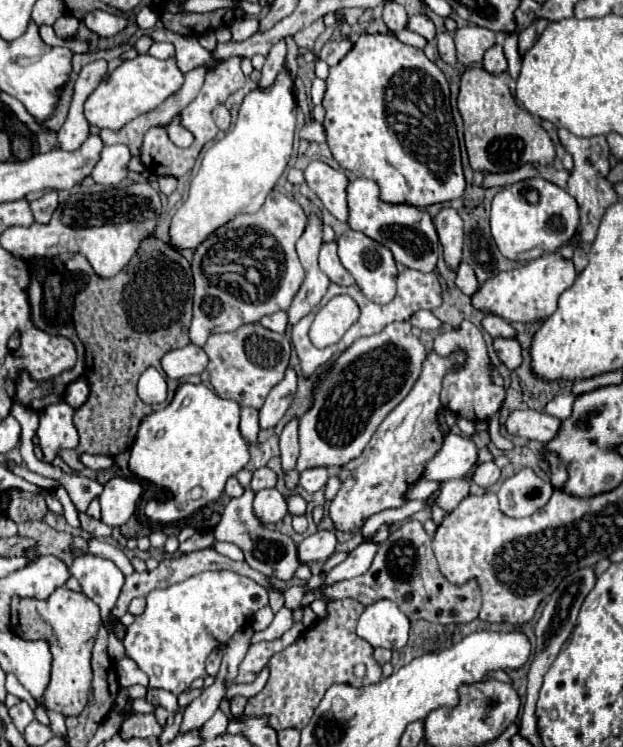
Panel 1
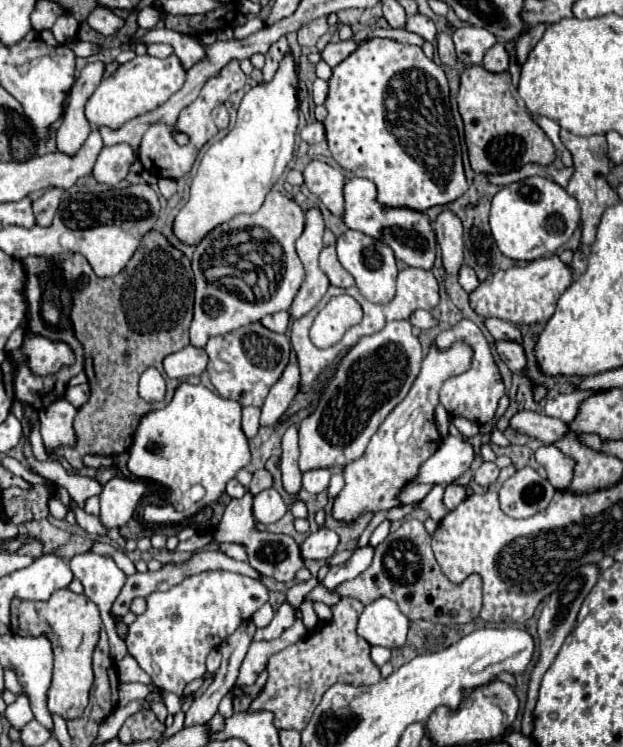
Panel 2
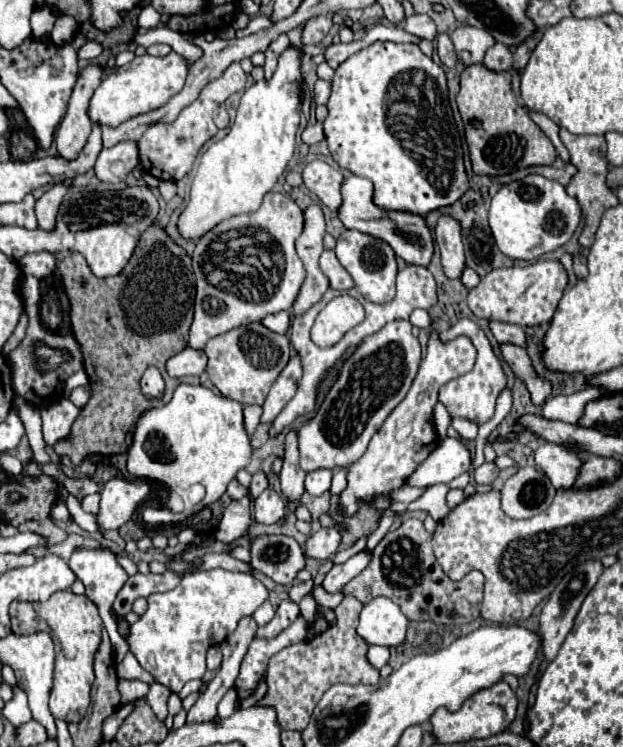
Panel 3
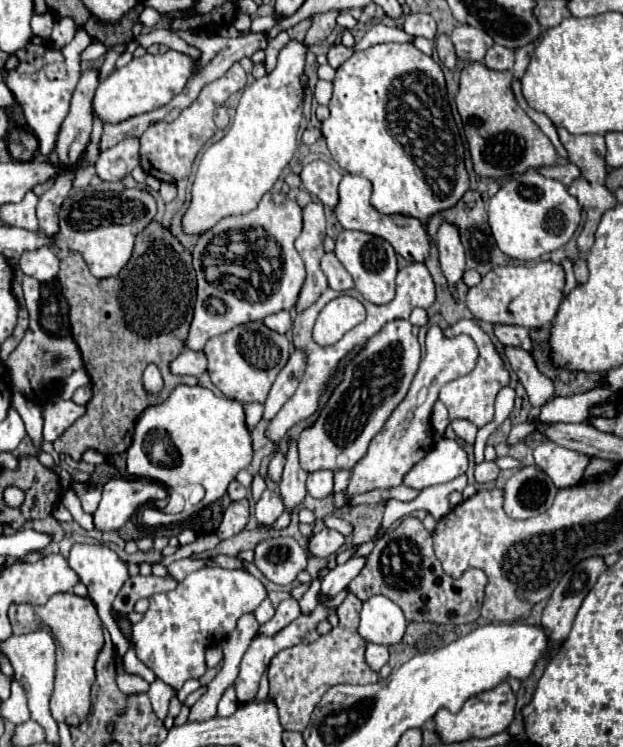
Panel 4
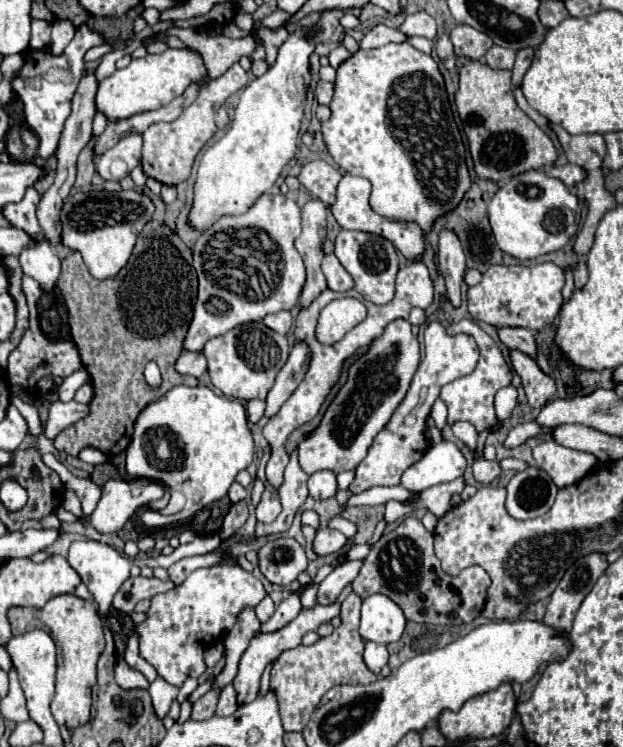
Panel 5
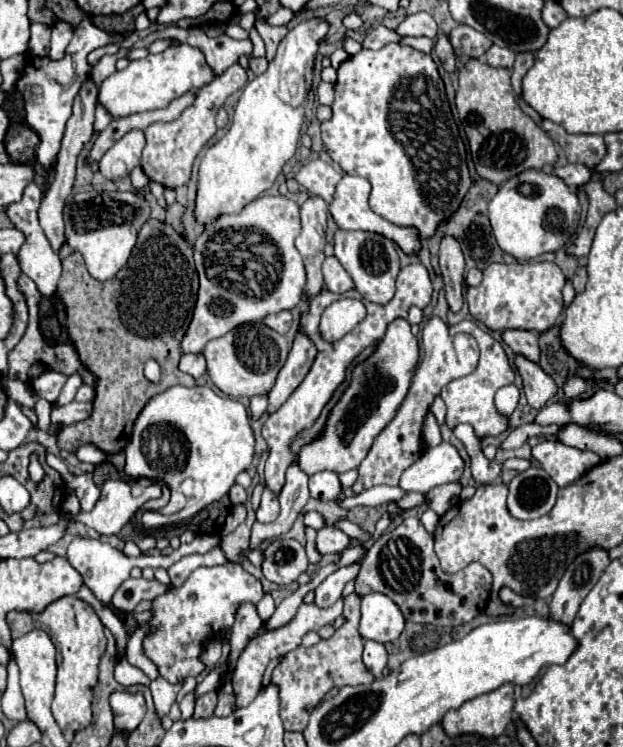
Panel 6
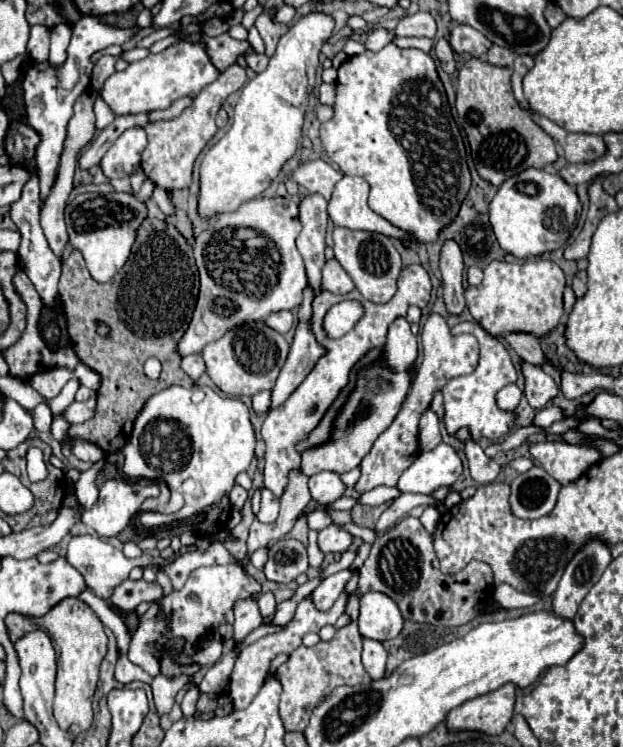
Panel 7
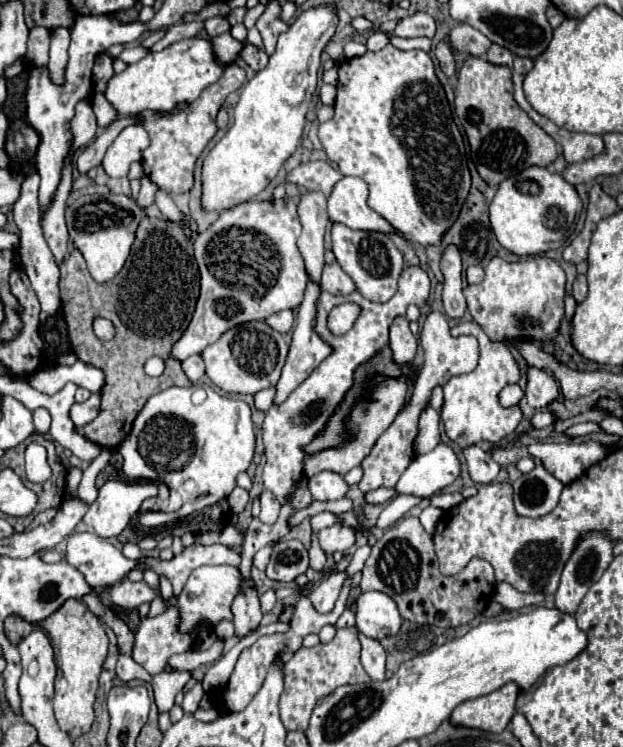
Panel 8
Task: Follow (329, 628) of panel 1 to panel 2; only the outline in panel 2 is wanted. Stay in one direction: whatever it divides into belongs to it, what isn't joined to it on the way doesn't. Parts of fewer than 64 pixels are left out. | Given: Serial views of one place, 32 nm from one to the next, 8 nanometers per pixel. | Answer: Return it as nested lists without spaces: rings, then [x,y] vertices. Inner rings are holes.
[[[342,598],[332,606],[332,620],[324,622],[318,630],[310,632],[300,642],[284,648],[268,660],[268,682],[264,690],[250,702],[248,712],[268,710],[274,714],[274,726],[302,730],[320,704],[324,692],[336,684],[376,684],[380,682],[380,668],[372,662],[370,650],[372,646],[356,634],[356,622],[364,606],[354,598]]]

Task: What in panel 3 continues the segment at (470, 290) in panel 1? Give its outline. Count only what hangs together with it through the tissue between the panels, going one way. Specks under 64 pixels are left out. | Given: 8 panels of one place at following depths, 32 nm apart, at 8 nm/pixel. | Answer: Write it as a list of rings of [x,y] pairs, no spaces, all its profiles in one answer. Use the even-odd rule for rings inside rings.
[[[464,268],[464,270],[462,270],[462,276],[460,276],[460,280],[462,280],[462,284],[466,286],[466,290],[472,290],[472,288],[476,288],[476,286],[478,286],[478,282],[480,282],[478,274],[476,274],[472,268]]]

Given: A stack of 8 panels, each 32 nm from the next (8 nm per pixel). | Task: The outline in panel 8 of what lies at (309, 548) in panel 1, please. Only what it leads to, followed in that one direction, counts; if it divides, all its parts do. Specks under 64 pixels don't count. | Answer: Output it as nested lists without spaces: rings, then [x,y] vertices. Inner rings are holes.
[[[334,524],[330,528],[320,530],[318,538],[320,538],[320,548],[326,554],[332,554],[332,552],[346,552],[354,544],[356,534],[346,524]]]

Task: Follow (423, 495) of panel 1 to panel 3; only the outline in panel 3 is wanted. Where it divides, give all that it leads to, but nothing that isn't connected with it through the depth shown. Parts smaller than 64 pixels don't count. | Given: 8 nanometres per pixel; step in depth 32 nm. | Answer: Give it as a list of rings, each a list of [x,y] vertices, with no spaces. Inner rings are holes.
[[[404,484],[404,486],[400,486],[398,490],[394,490],[392,496],[394,496],[398,502],[410,504],[410,502],[418,500],[424,492],[426,492],[426,488],[416,488],[416,486],[408,486],[408,484]]]

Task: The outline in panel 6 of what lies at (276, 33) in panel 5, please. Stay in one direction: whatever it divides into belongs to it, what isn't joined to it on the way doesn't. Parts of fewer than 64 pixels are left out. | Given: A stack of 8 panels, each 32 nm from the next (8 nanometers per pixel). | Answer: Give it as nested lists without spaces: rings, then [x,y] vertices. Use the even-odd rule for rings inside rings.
[[[258,18],[258,20],[256,20],[256,30],[258,30],[258,34],[262,36],[262,40],[264,40],[264,44],[266,44],[266,58],[272,62],[272,58],[276,56],[278,44],[280,44],[280,42],[284,40],[284,36],[288,34],[288,28],[286,28],[286,26],[278,26],[278,28],[268,26],[264,18]]]

